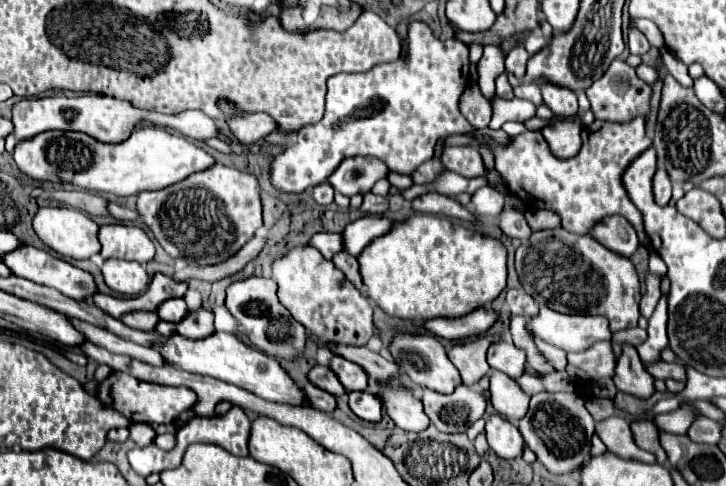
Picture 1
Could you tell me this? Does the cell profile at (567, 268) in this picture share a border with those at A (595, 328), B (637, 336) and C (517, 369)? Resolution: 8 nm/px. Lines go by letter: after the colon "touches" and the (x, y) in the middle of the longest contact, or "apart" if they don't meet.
A: touches (580, 314)
B: touches (626, 328)
C: apart

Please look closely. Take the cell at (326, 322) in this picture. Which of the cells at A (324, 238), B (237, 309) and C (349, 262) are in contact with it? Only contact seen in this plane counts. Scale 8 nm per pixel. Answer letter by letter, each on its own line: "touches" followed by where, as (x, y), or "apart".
A: touches (320, 252)
B: touches (284, 306)
C: touches (347, 277)

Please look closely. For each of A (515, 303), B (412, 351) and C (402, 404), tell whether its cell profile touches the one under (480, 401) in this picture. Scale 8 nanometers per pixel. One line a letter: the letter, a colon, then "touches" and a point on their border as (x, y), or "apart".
A: apart
B: touches (439, 391)
C: touches (424, 410)

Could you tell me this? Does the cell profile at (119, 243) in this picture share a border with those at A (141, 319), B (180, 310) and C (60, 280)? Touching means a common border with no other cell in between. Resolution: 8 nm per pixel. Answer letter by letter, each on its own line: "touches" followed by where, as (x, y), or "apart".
A: apart
B: apart
C: apart

